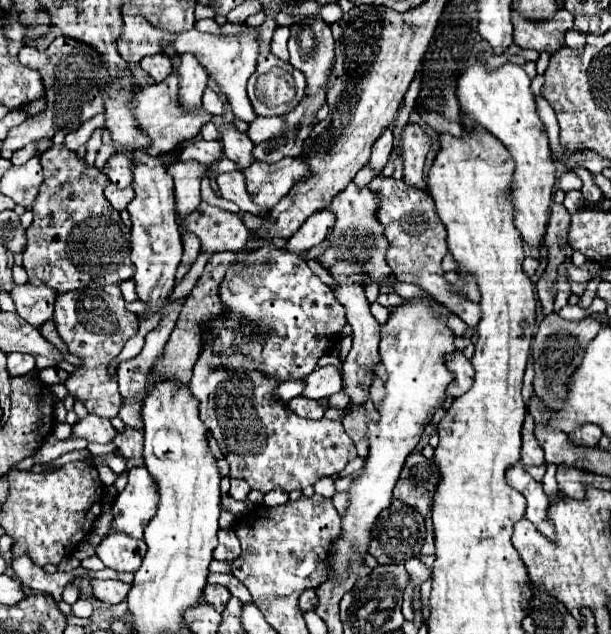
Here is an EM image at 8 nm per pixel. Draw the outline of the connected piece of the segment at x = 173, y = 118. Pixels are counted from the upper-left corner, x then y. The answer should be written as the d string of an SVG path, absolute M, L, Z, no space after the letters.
M172 72L166 80L162 80L158 84L150 84L146 88L138 88L138 92L128 100L128 108L134 112L134 118L140 124L138 128L150 138L150 144L144 146L142 152L148 152L152 156L166 154L178 142L198 136L200 128L206 122L210 122L210 114L206 110L200 110L198 114L186 114L180 108L180 104L176 102L176 92L178 92L178 74Z

